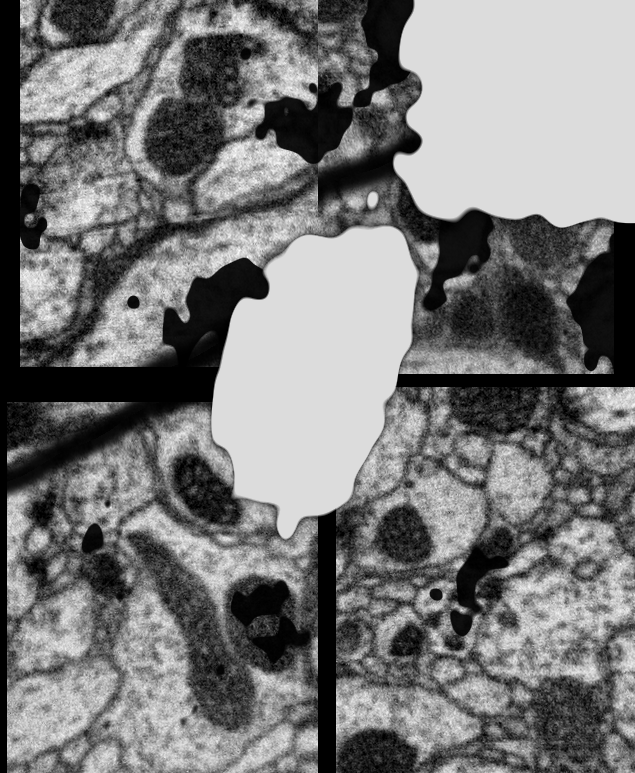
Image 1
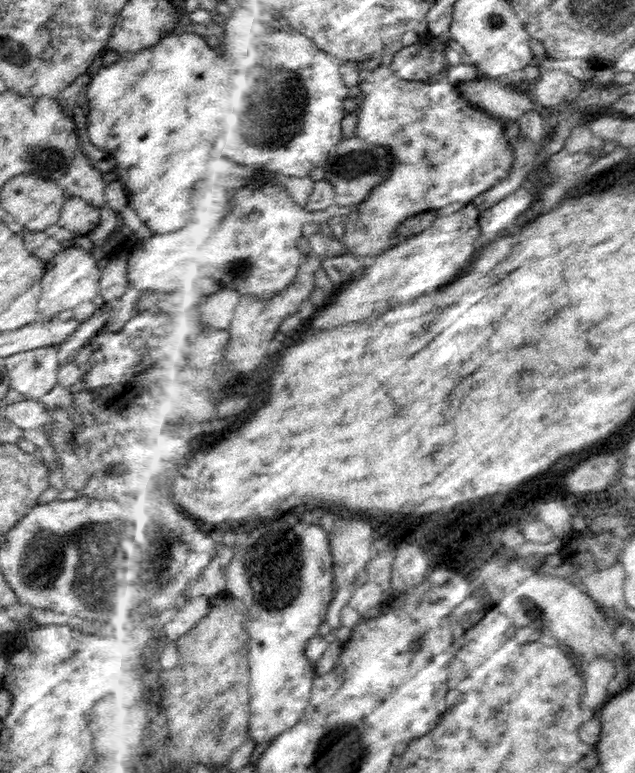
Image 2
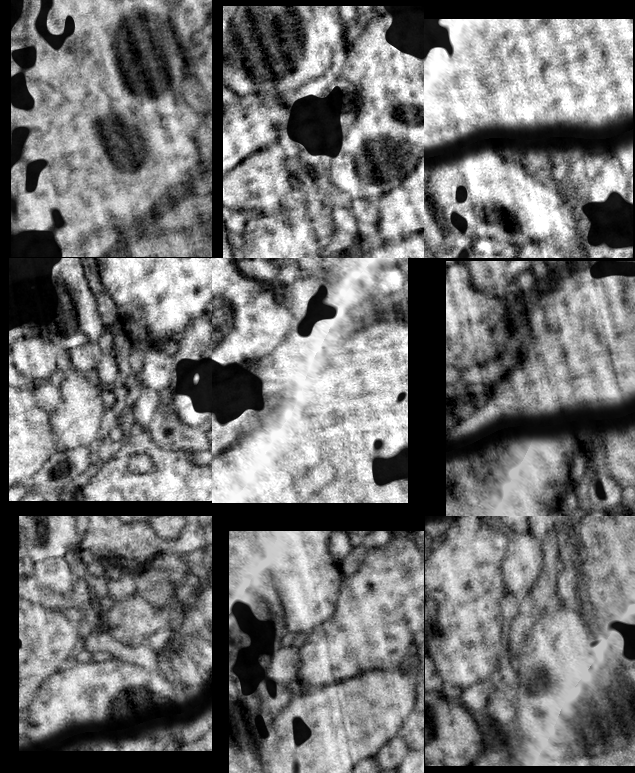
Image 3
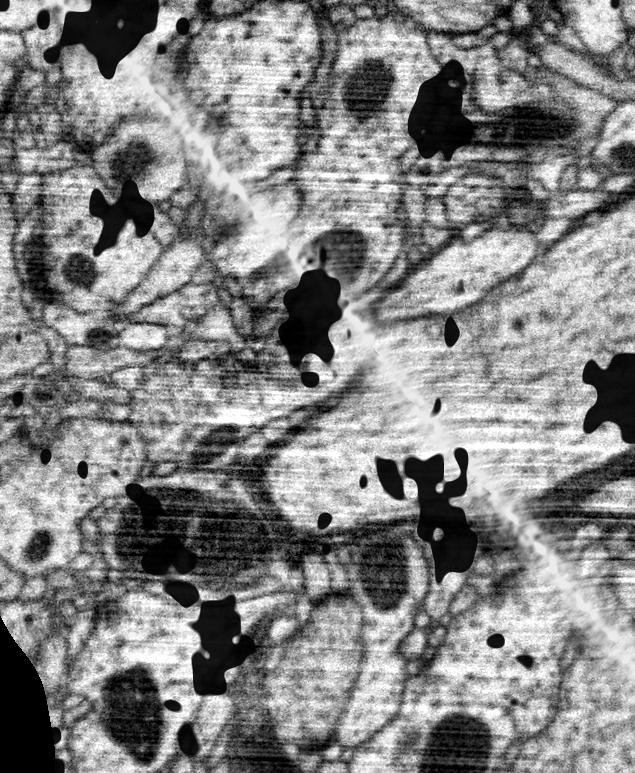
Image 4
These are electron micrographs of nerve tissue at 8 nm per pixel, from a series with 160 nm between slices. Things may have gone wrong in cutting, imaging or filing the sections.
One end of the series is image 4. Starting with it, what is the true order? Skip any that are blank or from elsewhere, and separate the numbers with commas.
4, 2, 3, 1

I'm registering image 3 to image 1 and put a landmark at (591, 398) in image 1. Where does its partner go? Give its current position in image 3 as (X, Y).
(146, 286)

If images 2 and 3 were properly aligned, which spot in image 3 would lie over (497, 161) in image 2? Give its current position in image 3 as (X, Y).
(254, 332)

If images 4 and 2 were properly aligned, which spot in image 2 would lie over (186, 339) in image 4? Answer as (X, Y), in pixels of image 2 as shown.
(68, 374)

